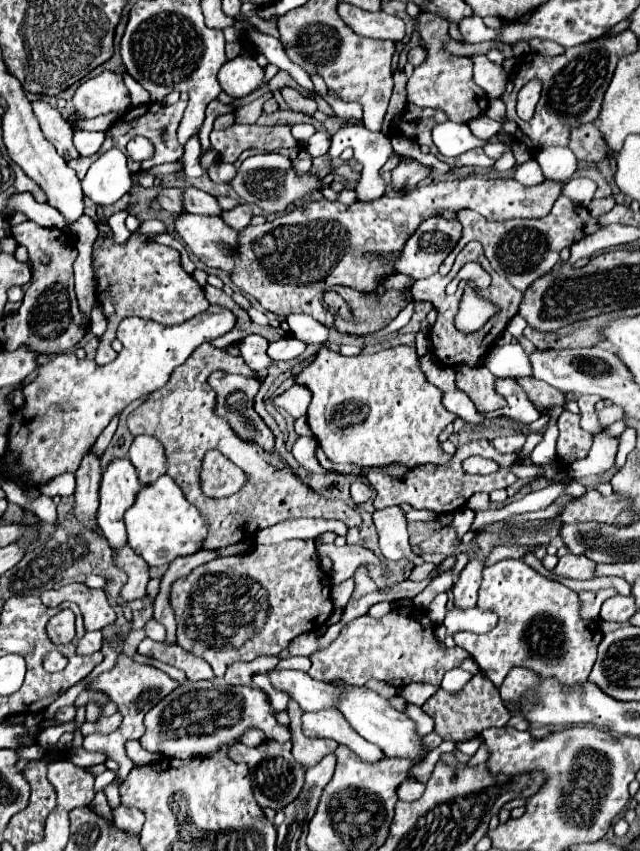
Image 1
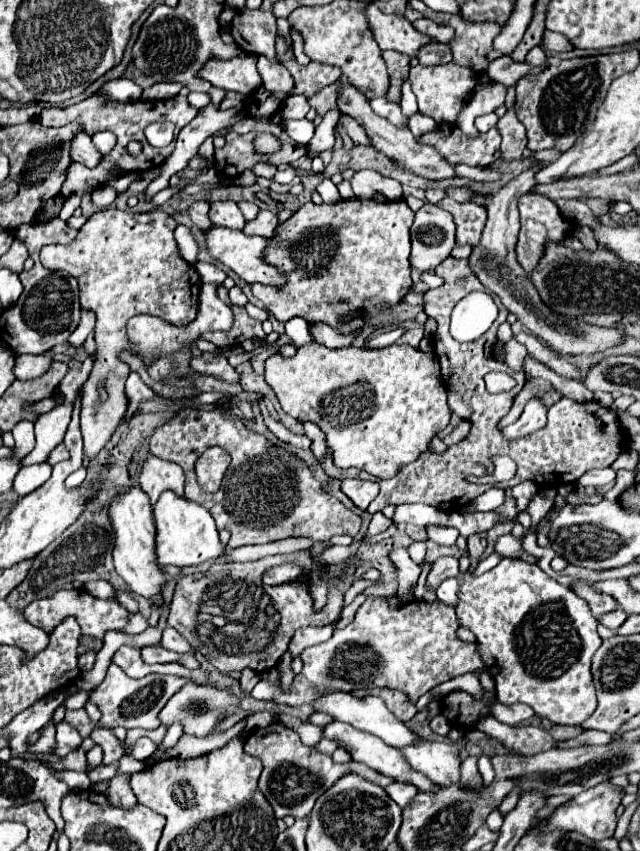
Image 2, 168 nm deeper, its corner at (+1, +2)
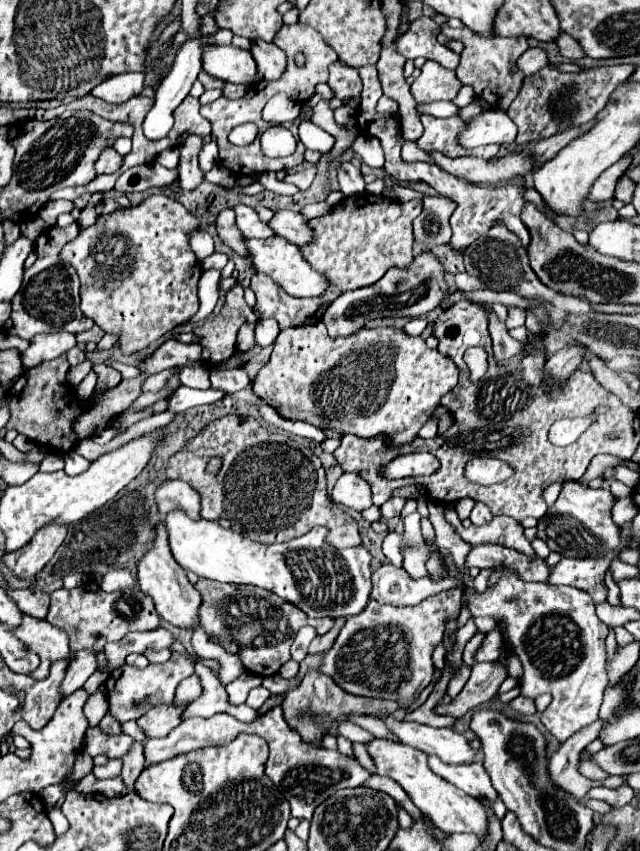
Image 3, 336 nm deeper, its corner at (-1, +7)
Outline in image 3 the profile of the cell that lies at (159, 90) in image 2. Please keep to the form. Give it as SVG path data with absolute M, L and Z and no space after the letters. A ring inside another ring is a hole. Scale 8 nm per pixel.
M206 14L200 24L200 46L202 46L202 70L210 76L232 82L232 84L252 84L256 80L256 62L248 50L234 46L212 44L212 36L218 26L212 14Z

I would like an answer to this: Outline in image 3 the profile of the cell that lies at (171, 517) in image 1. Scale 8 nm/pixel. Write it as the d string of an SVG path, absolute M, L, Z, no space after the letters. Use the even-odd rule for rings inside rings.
M174 508L166 514L166 528L172 556L184 570L218 582L240 582L268 588L282 600L300 606L310 618L348 618L358 614L370 598L370 550L364 546L334 548L328 542L328 528L324 526L316 526L308 534L284 544L264 546L250 542L232 530L224 530L216 520L192 520L184 510Z

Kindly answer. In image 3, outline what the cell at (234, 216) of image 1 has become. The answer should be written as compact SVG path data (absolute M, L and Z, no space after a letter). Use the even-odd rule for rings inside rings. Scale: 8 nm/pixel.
M276 210L268 226L274 230L276 236L282 236L296 246L304 246L312 240L312 230L306 226L306 218L298 212Z

